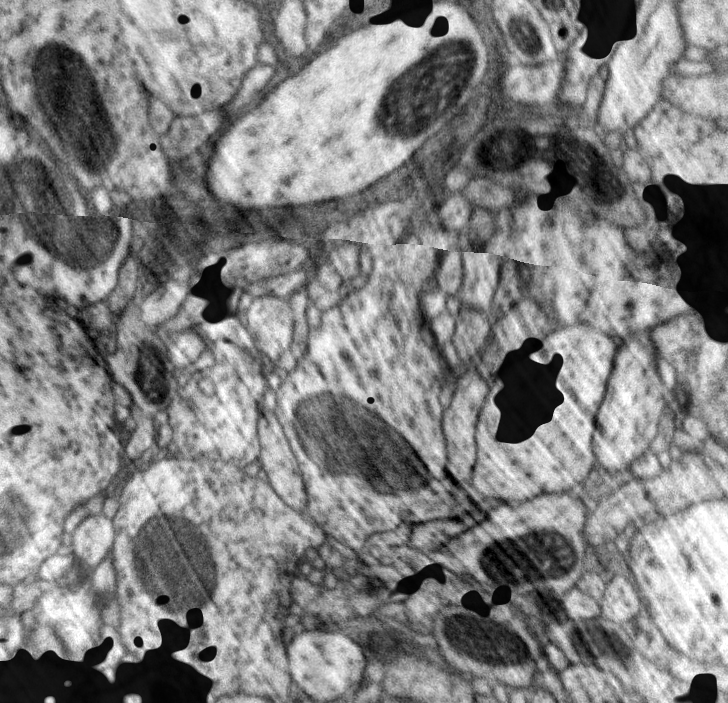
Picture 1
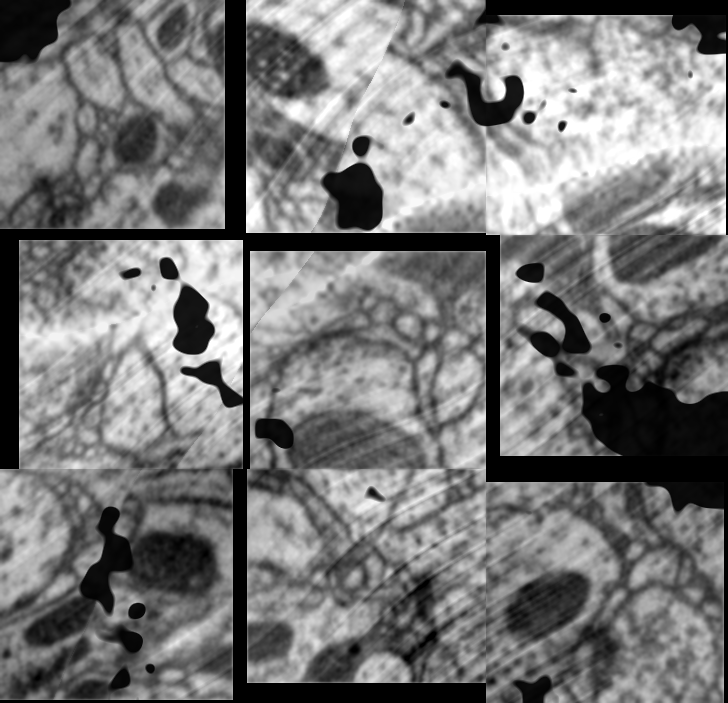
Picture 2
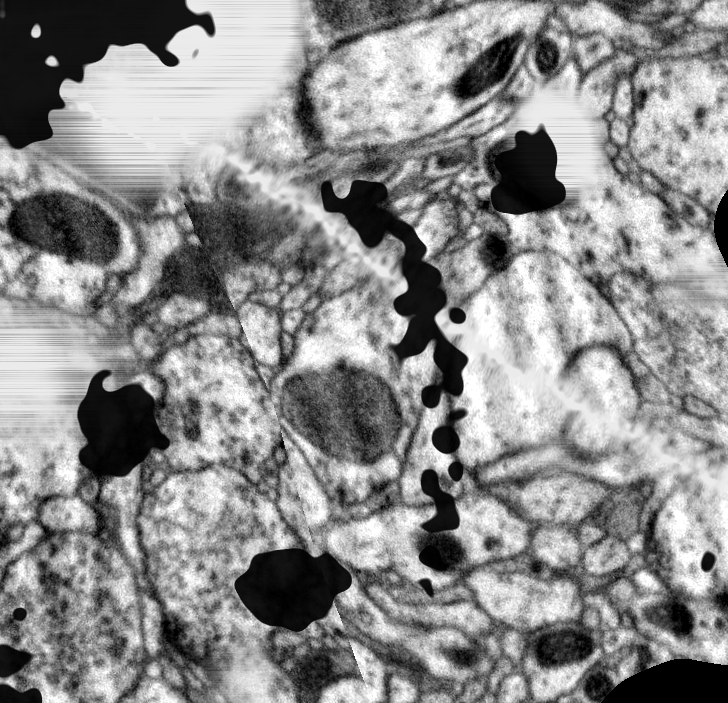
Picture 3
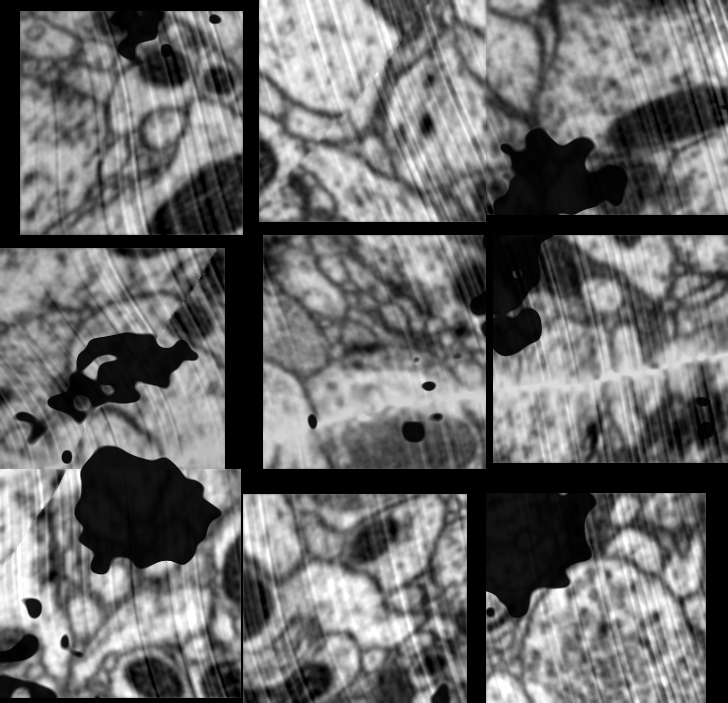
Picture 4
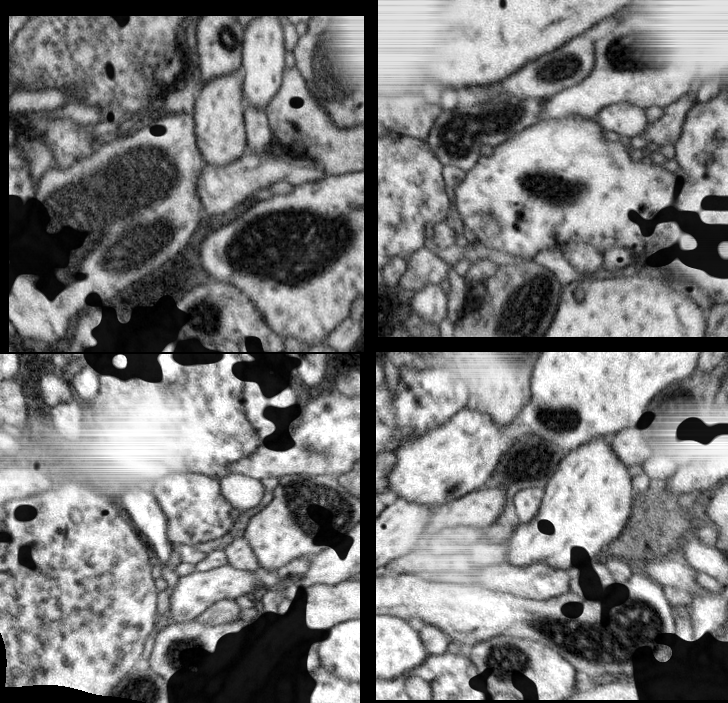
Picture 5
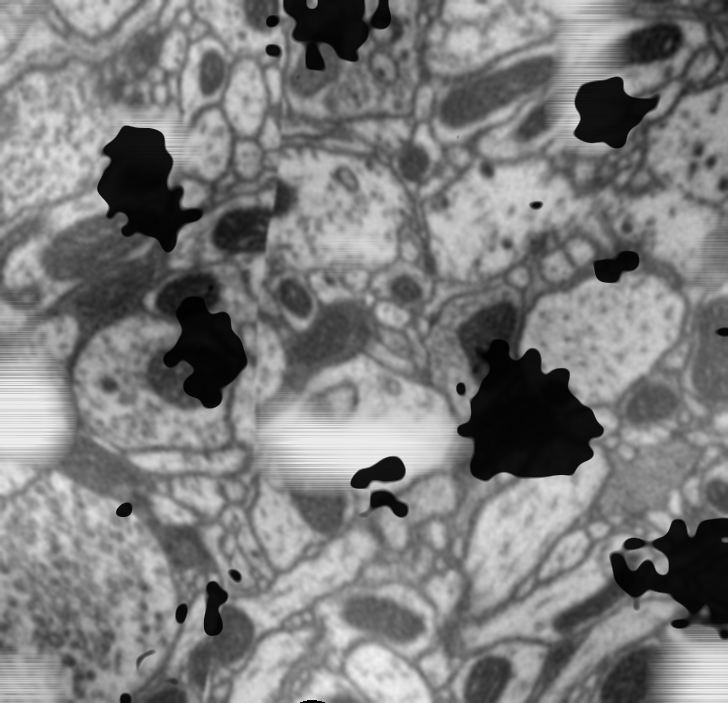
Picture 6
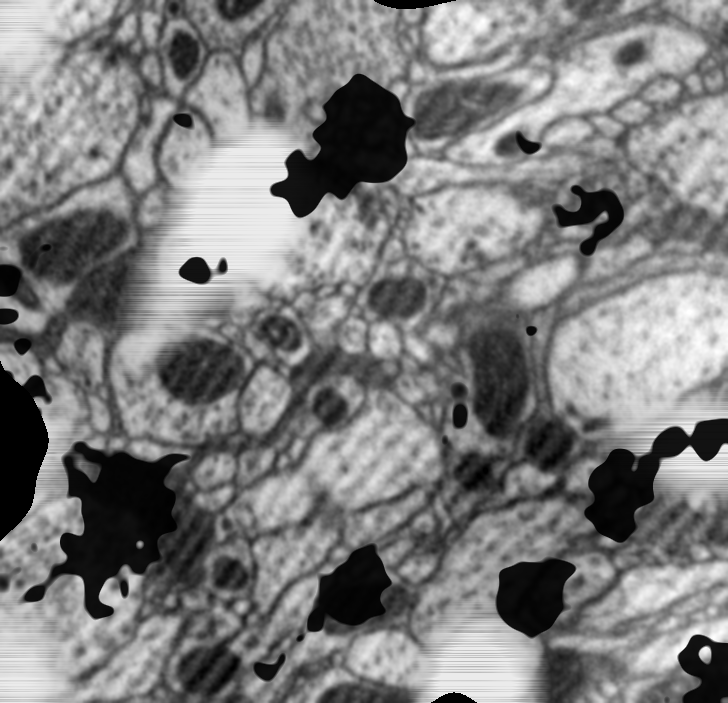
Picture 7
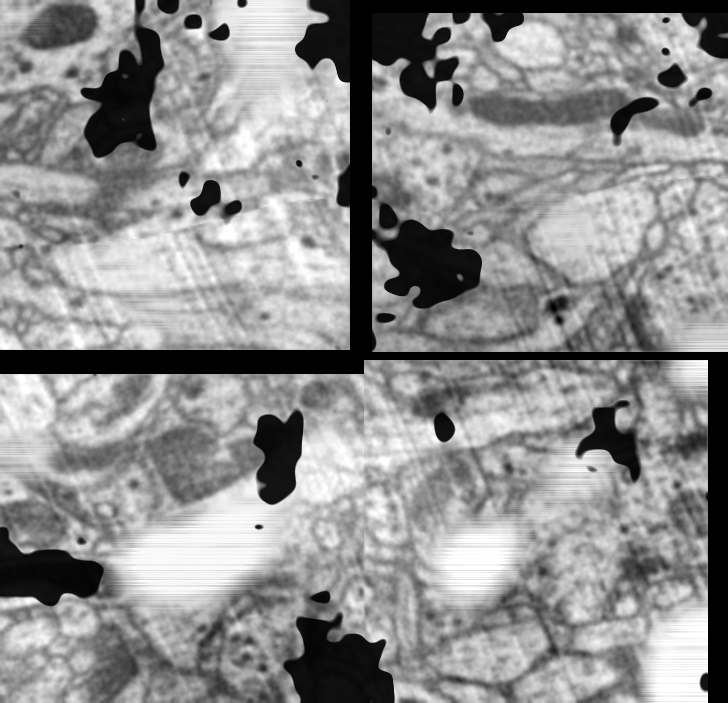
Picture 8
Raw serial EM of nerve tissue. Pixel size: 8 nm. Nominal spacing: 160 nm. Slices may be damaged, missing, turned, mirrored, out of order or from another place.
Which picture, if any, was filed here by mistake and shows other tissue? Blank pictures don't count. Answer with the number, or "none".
8

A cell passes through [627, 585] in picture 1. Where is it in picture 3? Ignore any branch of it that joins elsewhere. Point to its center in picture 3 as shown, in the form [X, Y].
[610, 556]

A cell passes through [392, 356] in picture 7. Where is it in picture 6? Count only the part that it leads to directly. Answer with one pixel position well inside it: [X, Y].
[388, 314]

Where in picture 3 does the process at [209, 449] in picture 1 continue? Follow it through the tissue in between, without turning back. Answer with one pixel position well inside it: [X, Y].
[219, 410]

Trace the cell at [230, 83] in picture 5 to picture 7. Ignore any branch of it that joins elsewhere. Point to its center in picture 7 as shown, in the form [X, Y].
[186, 158]

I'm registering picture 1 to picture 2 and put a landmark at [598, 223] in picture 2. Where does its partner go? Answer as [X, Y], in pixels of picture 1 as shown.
[78, 167]

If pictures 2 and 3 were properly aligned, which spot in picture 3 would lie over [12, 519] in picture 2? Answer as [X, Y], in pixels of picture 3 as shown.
[707, 503]

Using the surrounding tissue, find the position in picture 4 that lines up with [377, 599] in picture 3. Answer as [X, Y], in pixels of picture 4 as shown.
[305, 667]

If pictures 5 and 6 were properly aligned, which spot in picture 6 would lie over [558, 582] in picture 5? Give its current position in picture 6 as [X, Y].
[537, 566]

